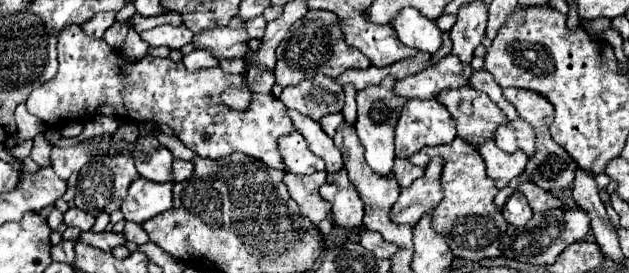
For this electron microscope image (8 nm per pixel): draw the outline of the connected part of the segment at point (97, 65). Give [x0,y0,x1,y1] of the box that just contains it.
[26,26,294,170]

